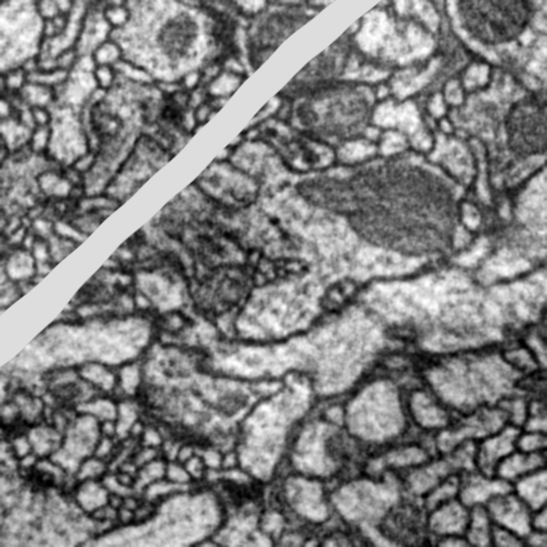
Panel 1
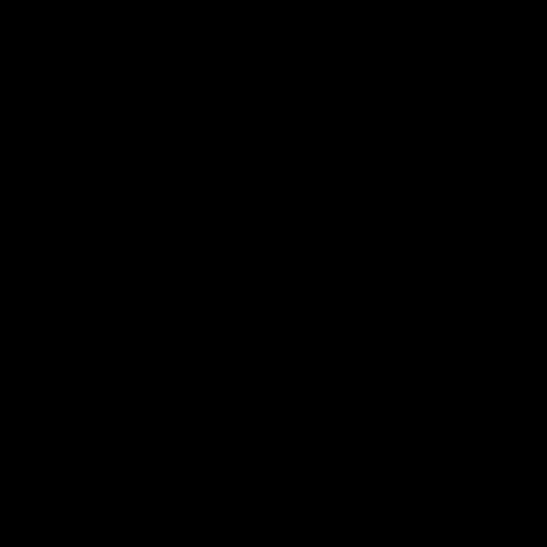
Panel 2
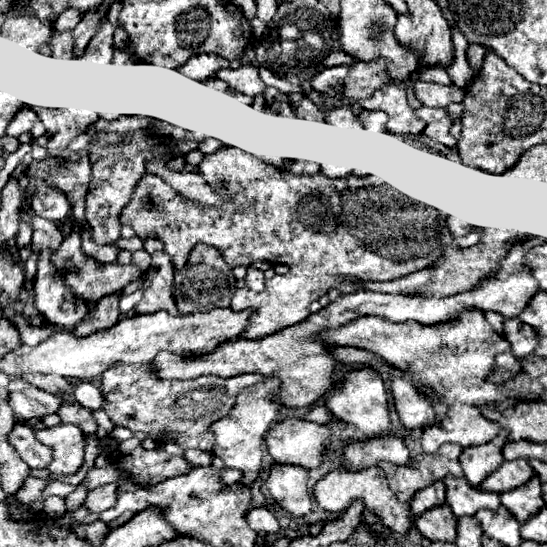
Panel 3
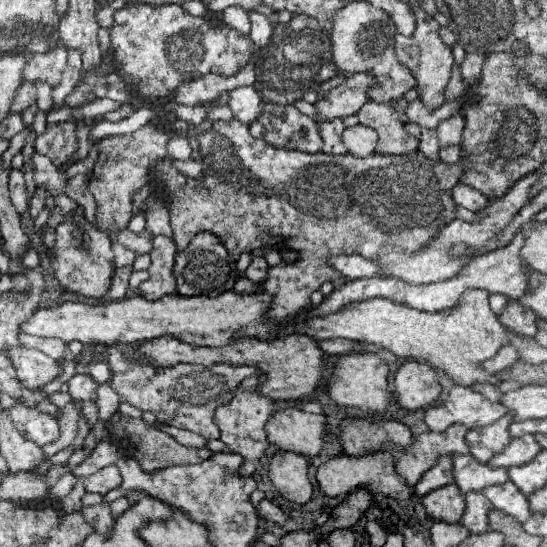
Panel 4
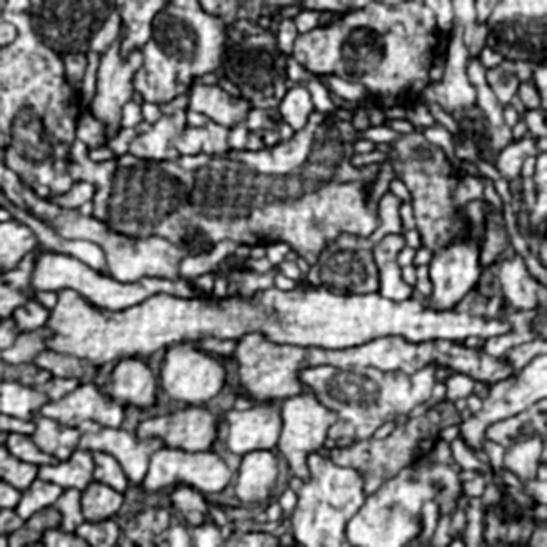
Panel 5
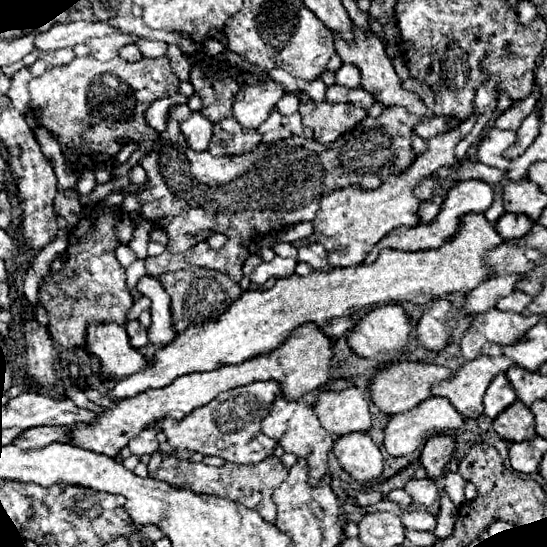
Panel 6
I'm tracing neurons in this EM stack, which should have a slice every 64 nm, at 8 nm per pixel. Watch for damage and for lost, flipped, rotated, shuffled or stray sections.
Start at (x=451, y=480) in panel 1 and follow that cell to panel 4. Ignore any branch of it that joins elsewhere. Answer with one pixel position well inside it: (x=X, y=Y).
(x=441, y=475)

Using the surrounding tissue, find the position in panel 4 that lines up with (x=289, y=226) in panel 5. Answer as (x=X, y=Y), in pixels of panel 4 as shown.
(x=257, y=226)

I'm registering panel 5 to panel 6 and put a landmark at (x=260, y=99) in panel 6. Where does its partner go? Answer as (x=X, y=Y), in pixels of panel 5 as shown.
(x=223, y=106)

